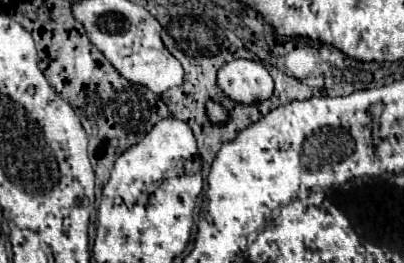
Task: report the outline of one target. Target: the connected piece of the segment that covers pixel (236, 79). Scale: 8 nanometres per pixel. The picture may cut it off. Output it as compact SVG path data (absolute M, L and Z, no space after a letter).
M233 59L217 73L223 95L239 105L255 105L273 95L275 83L269 69L251 59Z

